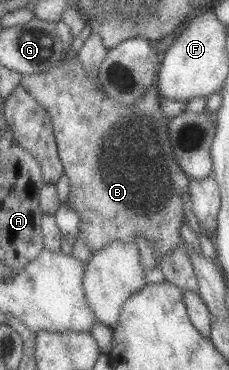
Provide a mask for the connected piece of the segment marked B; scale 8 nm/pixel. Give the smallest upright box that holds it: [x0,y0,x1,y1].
[19,55,189,256]

